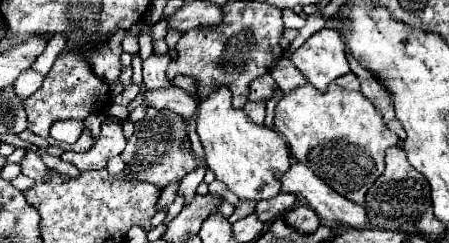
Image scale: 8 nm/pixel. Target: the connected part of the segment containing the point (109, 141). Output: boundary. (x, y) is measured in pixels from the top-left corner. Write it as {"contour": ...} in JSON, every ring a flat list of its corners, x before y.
{"contour":[[104,120,100,126,100,138,88,152,84,154,64,152,60,158,64,162,74,164,78,170,100,170,106,168,106,162,112,156,122,154,124,146,126,146,126,138,122,134,122,124,116,120]]}

